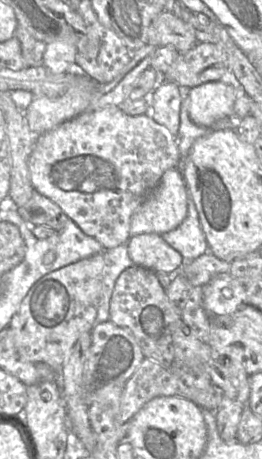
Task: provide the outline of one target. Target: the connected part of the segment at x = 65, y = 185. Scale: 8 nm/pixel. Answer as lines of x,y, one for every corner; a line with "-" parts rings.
119,106
84,112
38,138
28,161
34,189
58,205
86,235
109,250
127,243
134,212
157,186
166,171
180,162
176,138
149,115
130,116

